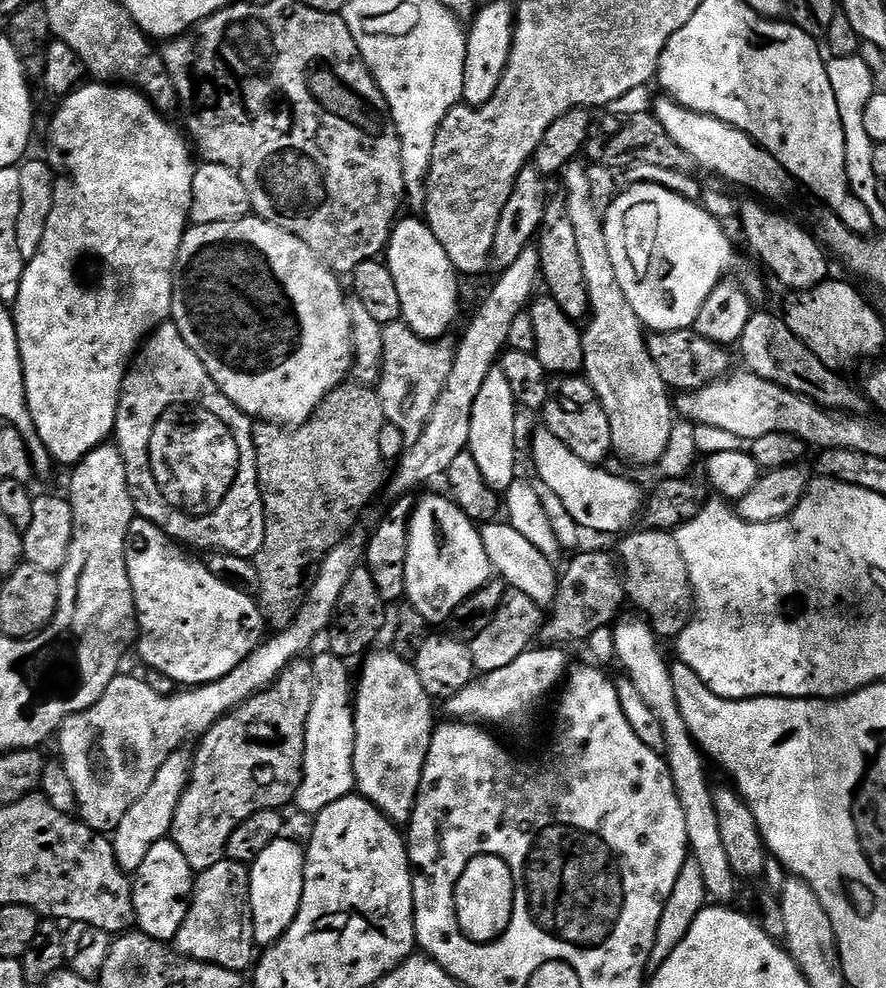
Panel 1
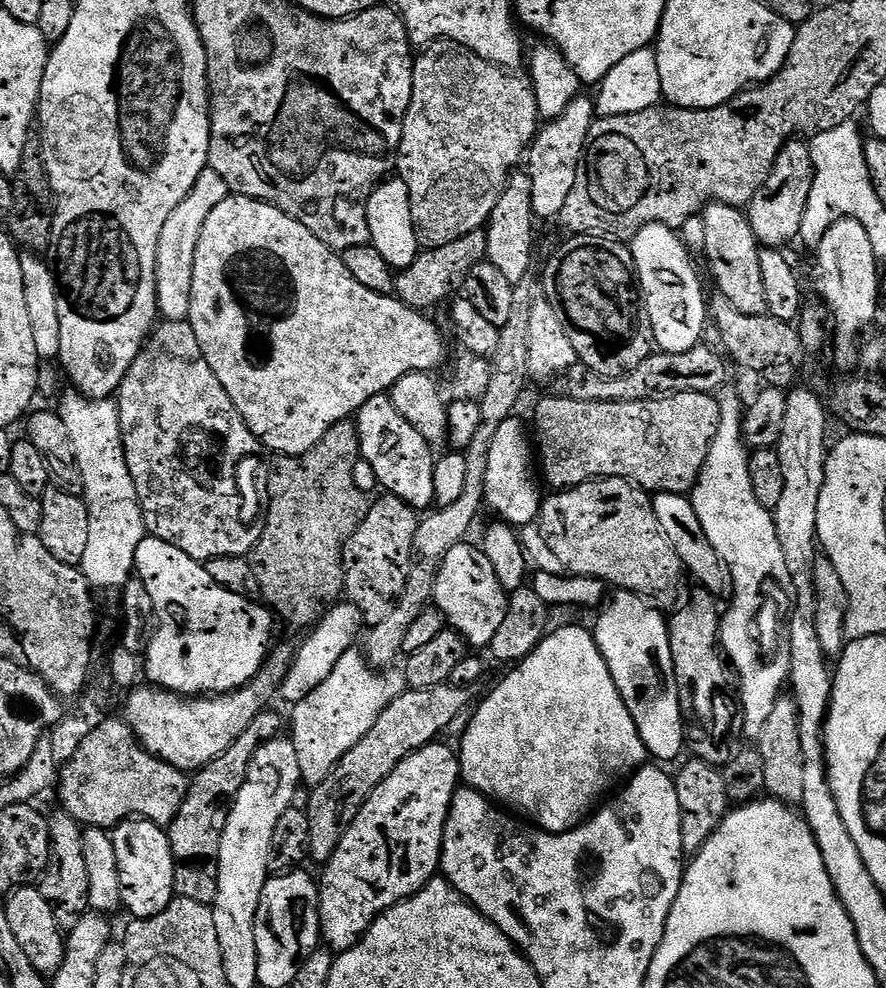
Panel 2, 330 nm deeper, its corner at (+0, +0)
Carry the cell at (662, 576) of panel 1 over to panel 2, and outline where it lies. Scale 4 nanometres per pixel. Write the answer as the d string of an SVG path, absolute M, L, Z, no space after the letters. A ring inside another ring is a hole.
M601 478L598 480L588 480L585 484L579 484L577 488L566 488L557 491L555 494L552 494L552 497L550 497L549 500L547 497L547 499L541 503L538 525L544 534L548 546L554 550L555 557L562 562L565 573L573 576L600 579L613 589L633 592L635 596L643 596L645 600L664 610L675 609L677 605L685 599L686 591L684 592L684 576L686 580L686 569L684 563L678 558L674 546L670 546L666 534L662 534L662 526L658 526L658 514L654 514L652 496L645 492L644 489L639 488L637 484L631 484L629 480L623 480L622 478Z

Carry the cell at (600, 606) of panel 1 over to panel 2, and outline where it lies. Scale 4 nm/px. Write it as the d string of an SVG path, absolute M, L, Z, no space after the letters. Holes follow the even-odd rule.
M452 683L439 684L433 688L414 688L394 698L378 716L374 727L353 749L341 758L321 784L313 787L306 811L310 818L309 857L320 866L338 850L338 842L350 830L354 818L358 818L360 807L370 794L392 773L403 760L419 748L433 743L473 703L472 688L459 688Z

